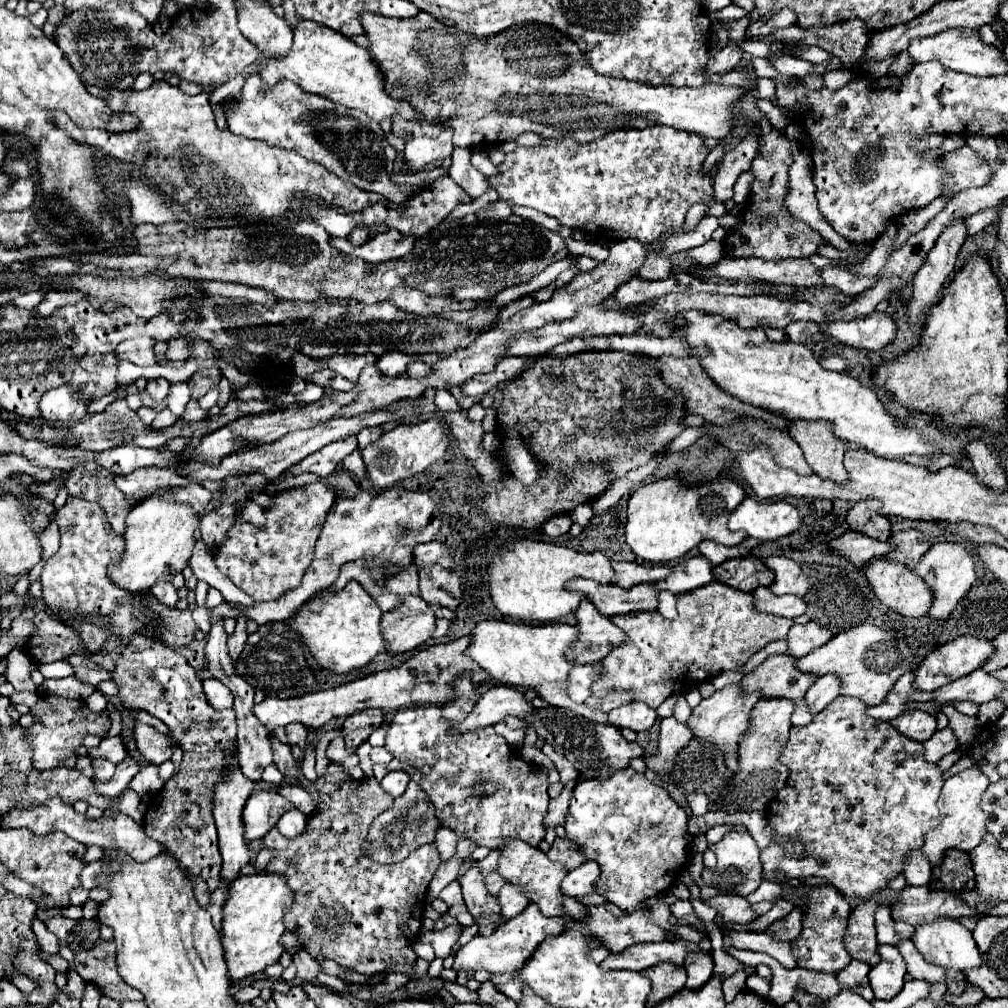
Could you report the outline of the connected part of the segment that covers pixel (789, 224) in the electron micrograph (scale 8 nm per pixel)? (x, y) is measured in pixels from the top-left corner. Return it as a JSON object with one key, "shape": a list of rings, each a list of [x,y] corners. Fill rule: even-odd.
{"shape":[[[748,93],[740,101],[740,111],[746,119],[758,121],[762,127],[762,151],[758,151],[758,159],[752,163],[752,173],[756,175],[754,193],[746,199],[744,211],[740,215],[740,221],[730,229],[730,237],[726,237],[724,255],[728,257],[762,257],[762,259],[782,259],[782,257],[810,257],[818,251],[820,245],[828,245],[828,241],[814,231],[810,225],[806,225],[800,219],[794,219],[794,215],[784,207],[784,195],[788,193],[788,169],[792,165],[790,157],[790,141],[780,135],[764,117],[764,113],[758,111],[756,103],[752,101],[752,95]]]}

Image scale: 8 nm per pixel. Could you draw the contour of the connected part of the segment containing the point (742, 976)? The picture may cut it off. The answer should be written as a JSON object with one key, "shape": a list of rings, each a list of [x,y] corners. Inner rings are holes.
{"shape":[[[736,971],[734,975],[730,975],[724,981],[724,1001],[732,1003],[732,999],[746,989],[746,973],[744,971]]]}

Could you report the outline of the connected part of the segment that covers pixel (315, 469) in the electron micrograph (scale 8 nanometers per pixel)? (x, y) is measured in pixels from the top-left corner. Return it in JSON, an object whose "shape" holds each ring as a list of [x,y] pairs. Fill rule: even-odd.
{"shape":[[[348,437],[348,439],[342,439],[342,441],[334,441],[334,443],[328,443],[326,447],[322,447],[320,451],[316,451],[314,455],[308,455],[304,461],[300,461],[298,465],[294,465],[292,469],[288,469],[290,475],[296,475],[296,473],[314,473],[314,475],[330,475],[336,465],[346,457],[350,455],[352,451],[358,449],[358,441],[356,437]]]}

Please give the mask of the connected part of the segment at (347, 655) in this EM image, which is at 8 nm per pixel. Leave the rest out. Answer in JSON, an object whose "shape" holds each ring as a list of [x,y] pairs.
{"shape":[[[350,581],[342,591],[310,597],[292,617],[290,629],[310,649],[312,657],[318,661],[320,667],[330,669],[334,673],[348,673],[352,669],[366,667],[380,651],[384,651],[380,617],[382,609],[366,593],[366,589],[360,583]]]}

